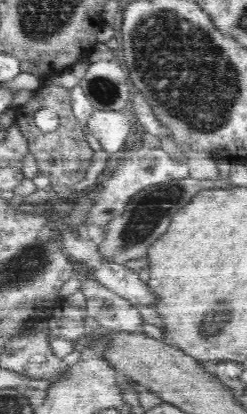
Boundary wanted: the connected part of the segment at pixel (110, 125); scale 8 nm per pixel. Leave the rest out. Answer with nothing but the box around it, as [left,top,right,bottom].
[88,110,132,154]

